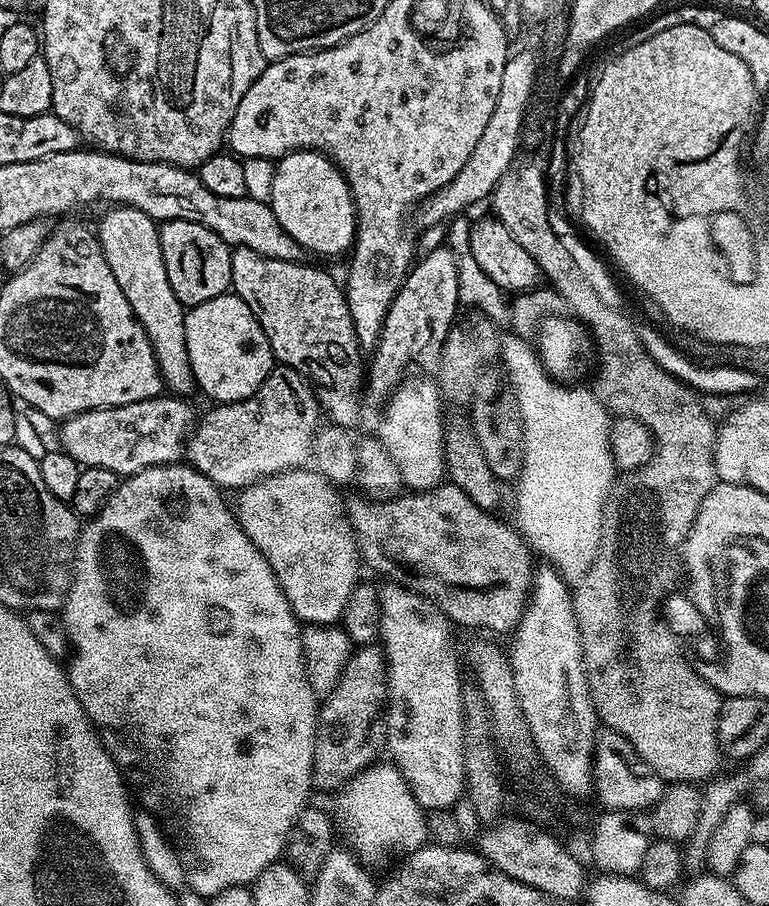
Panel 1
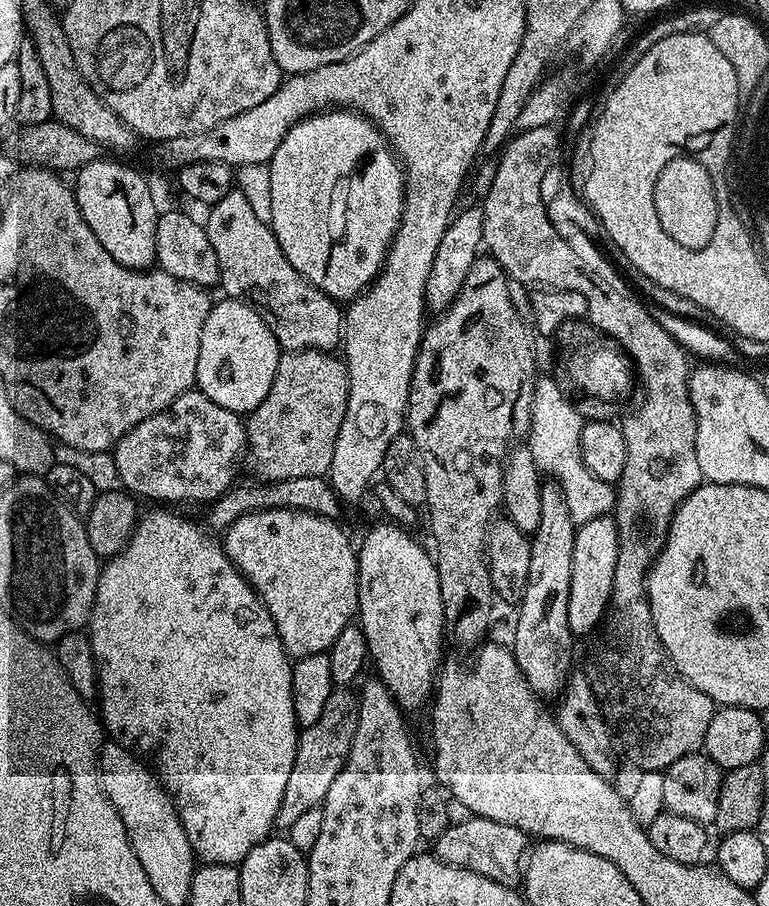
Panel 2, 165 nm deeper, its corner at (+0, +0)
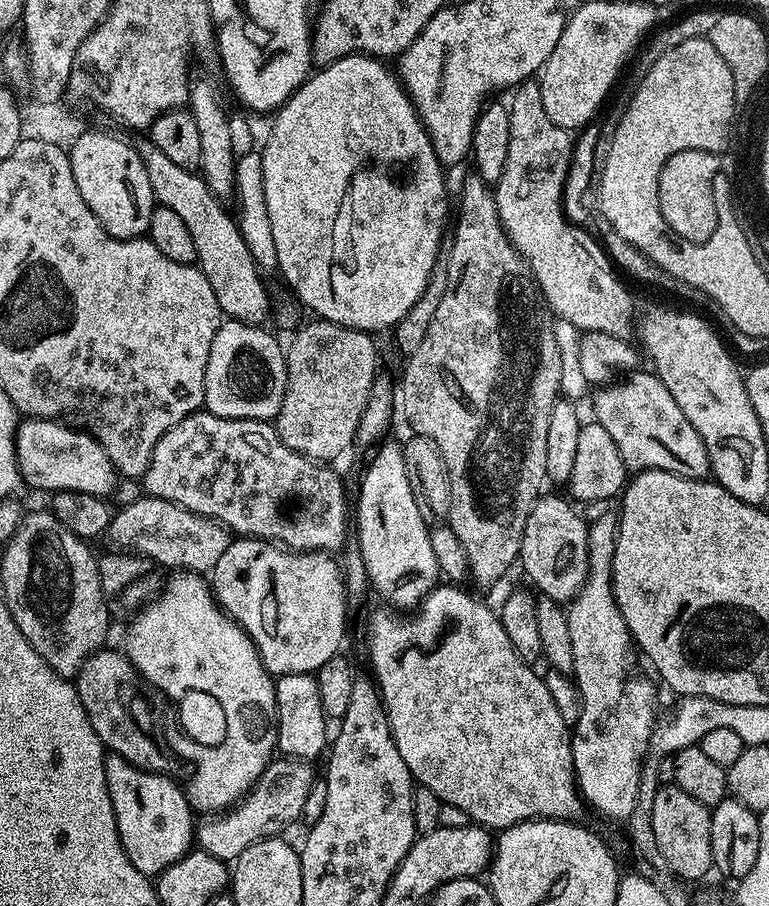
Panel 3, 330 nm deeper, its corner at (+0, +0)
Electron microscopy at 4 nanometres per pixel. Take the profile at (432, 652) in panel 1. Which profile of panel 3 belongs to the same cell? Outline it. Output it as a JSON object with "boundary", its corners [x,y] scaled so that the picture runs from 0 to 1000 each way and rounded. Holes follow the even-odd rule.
{"boundary":[[[495,489],[488,496],[490,499],[485,501],[484,509],[475,514],[473,523],[468,528],[468,544],[460,547],[460,587],[468,598],[471,620],[476,620],[476,634],[482,652],[485,655],[489,652],[511,672],[536,673],[568,648],[575,635],[560,603],[559,578],[555,578],[558,575],[547,562],[546,553],[541,551],[533,536],[533,528],[528,523],[525,496],[519,489],[505,489]]]}

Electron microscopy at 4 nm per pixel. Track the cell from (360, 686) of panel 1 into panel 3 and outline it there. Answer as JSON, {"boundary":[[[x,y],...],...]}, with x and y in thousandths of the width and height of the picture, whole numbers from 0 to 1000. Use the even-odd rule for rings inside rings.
{"boundary":[[[355,838],[316,883],[285,898],[267,900],[261,904],[265,906],[254,911],[252,927],[259,939],[278,943],[278,947],[293,951],[304,951],[320,934],[330,934],[330,929],[368,919],[368,914],[386,908],[393,890],[398,890],[398,876],[403,876],[408,860],[406,847],[399,839]]]}

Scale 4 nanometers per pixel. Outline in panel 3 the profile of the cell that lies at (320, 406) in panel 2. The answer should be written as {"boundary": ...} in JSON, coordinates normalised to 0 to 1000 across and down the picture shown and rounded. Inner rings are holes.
{"boundary":[[[406,351],[406,354],[394,362],[394,360],[384,363],[382,370],[385,372],[380,375],[380,381],[373,381],[372,396],[375,400],[375,421],[372,422],[372,430],[367,439],[367,448],[362,453],[356,465],[356,471],[362,483],[367,483],[367,488],[372,492],[377,492],[377,497],[382,497],[388,501],[393,501],[399,508],[410,508],[412,510],[437,510],[442,502],[451,497],[453,493],[459,493],[463,485],[463,476],[471,466],[471,457],[479,447],[479,440],[484,437],[485,427],[492,418],[489,412],[489,380],[482,370],[476,366],[467,366],[459,362],[446,362],[428,353],[417,353],[415,351]]]}

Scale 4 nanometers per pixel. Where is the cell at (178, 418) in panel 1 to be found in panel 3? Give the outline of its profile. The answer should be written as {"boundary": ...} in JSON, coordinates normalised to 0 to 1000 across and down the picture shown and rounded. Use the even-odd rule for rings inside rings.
{"boundary":[[[261,453],[237,461],[237,466],[231,466],[231,470],[221,470],[221,475],[216,475],[216,479],[211,479],[211,483],[205,483],[205,492],[200,492],[200,501],[195,506],[195,514],[190,519],[190,523],[185,528],[185,535],[187,534],[186,542],[191,546],[204,547],[216,554],[226,554],[259,570],[283,574],[296,584],[298,588],[306,589],[308,593],[328,592],[333,596],[352,596],[381,609],[419,608],[432,611],[436,610],[436,605],[437,608],[446,606],[455,592],[455,547],[447,544],[447,534],[442,531],[441,523],[432,517],[436,515],[423,514],[410,508],[399,508],[393,501],[377,497],[377,492],[372,492],[367,488],[367,483],[362,483],[358,471],[350,465],[289,461],[280,459],[273,454]]]}

